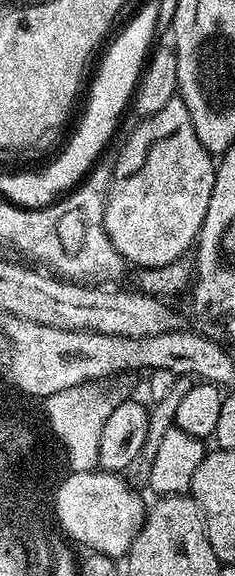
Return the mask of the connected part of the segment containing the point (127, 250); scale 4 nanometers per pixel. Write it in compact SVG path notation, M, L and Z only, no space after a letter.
M173 99L166 103L166 107L162 107L162 111L143 118L139 124L125 139L112 165L104 226L106 235L110 235L110 243L114 243L129 266L153 269L181 260L184 252L187 249L189 252L195 246L210 207L210 195L214 195L217 162L213 154L208 153L202 143L198 143L198 135L194 135L194 123L190 123L190 111L186 111L186 103L182 100Z

